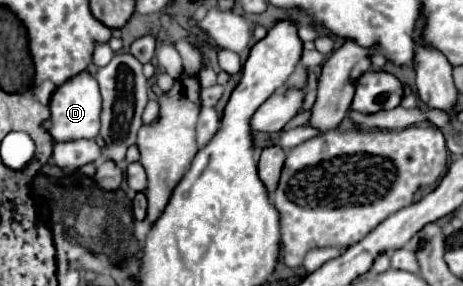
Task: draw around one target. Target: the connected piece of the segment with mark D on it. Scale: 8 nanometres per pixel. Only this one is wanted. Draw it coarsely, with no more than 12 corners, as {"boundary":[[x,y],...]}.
{"boundary":[[88,70],[50,98],[54,142],[100,134],[100,88]]}

